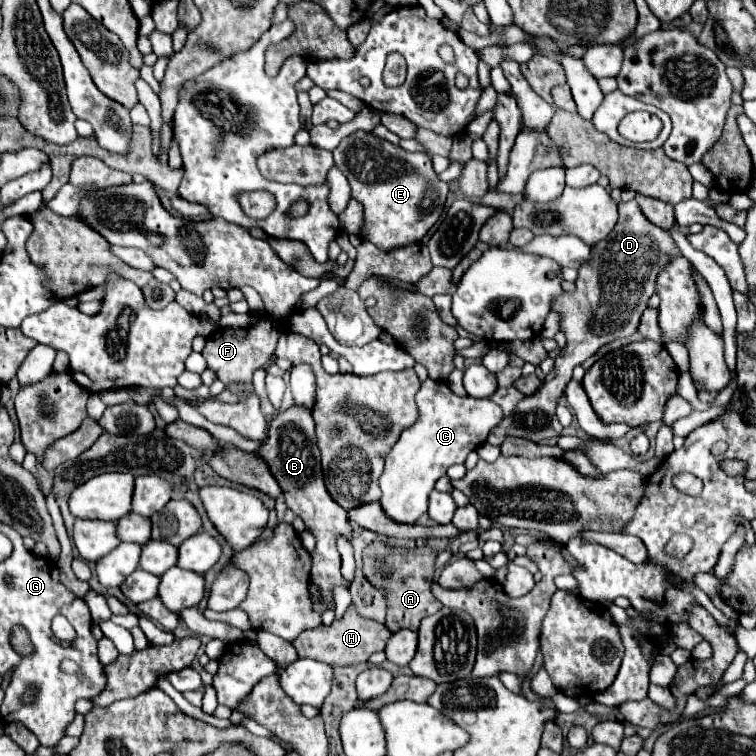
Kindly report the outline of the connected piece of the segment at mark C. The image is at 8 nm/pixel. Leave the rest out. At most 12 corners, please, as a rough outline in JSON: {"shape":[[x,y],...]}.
{"shape":[[427,379],[385,457],[379,503],[413,525],[451,465],[503,419]]}

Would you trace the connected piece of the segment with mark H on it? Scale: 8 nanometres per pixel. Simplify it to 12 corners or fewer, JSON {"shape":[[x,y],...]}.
{"shape":[[349,605],[331,625],[303,631],[299,657],[365,663],[391,633]]}

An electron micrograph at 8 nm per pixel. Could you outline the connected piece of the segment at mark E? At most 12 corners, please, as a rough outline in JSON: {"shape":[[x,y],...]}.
{"shape":[[355,131],[333,151],[367,237],[421,241],[449,185],[431,157]]}

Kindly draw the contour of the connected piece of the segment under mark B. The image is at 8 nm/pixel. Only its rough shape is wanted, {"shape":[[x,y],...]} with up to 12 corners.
{"shape":[[261,397],[269,463],[287,507],[315,535],[311,577],[333,603],[337,539],[353,537],[325,489],[311,411]]}

